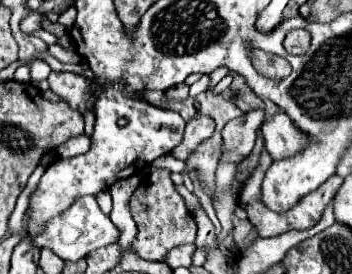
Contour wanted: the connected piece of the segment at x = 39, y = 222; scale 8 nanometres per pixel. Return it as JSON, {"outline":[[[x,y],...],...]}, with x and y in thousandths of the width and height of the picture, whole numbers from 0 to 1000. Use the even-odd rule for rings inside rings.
{"outline":[[[276,350],[259,540],[241,562],[207,577],[168,577],[168,591],[156,584],[116,642],[116,664],[105,672],[94,708],[82,715],[82,861],[116,854],[145,796],[190,774],[202,745],[230,715],[276,708],[321,679],[332,657],[406,620],[406,606],[429,599],[440,577],[480,562],[486,540],[497,540],[520,504],[520,482],[457,482],[457,453],[361,445],[361,460],[338,460],[338,431],[355,431],[355,416],[287,416],[287,350]]]}

